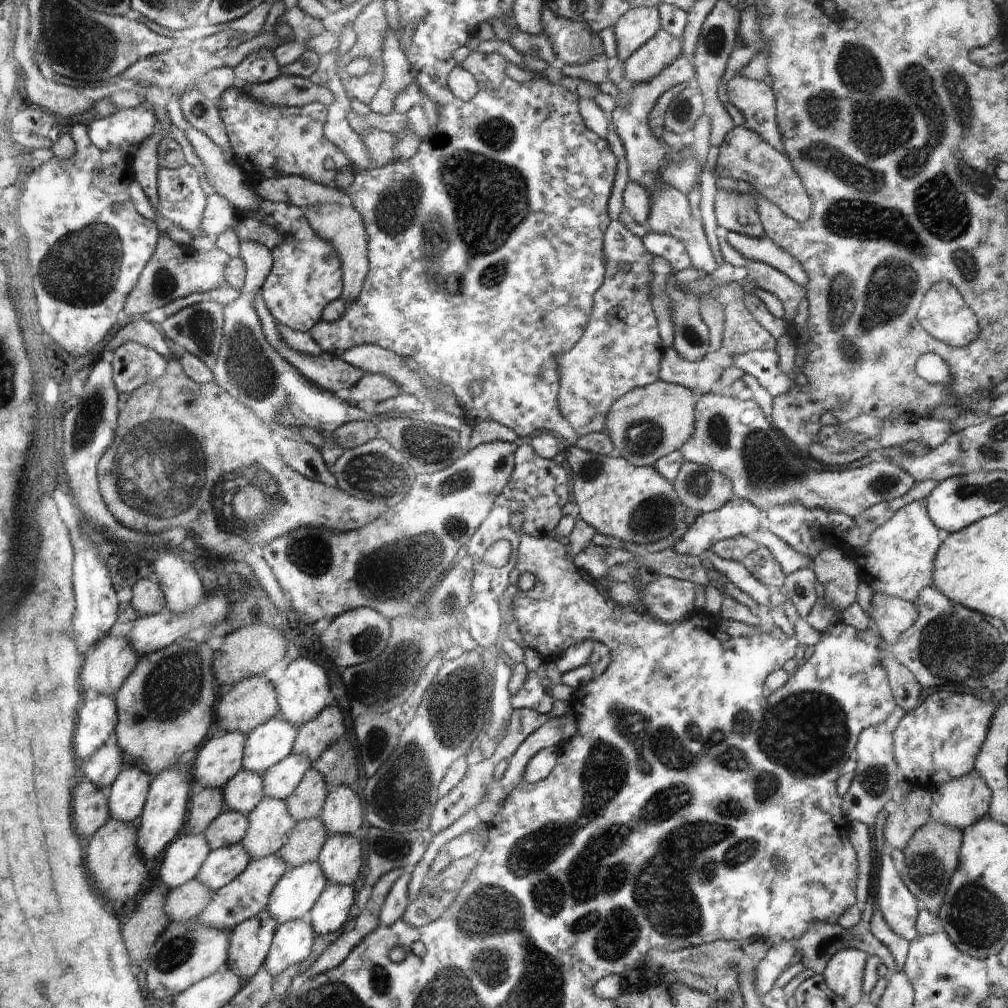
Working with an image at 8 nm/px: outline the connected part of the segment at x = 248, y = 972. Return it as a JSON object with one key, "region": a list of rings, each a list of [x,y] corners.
{"region":[[[264,908],[256,917],[244,921],[231,932],[230,970],[244,982],[250,981],[270,954],[276,919]]]}

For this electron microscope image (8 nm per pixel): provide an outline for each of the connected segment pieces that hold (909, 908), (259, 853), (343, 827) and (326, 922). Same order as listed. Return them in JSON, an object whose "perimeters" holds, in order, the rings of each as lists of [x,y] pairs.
{"perimeters":[[[[882,855],[878,884],[877,903],[886,924],[898,936],[914,940],[918,936],[915,927],[920,912],[918,901],[904,886],[900,867],[894,862],[892,855]]],[[[264,796],[263,800],[252,810],[250,828],[247,830],[247,836],[241,841],[242,846],[248,851],[252,859],[279,854],[280,850],[286,846],[296,825],[296,820],[291,817],[287,807],[288,804],[285,800]]],[[[337,786],[323,805],[321,819],[328,836],[356,836],[356,830],[364,824],[364,808],[360,798],[347,786]]],[[[327,885],[306,919],[317,935],[336,932],[344,926],[346,920],[350,920],[348,914],[352,904],[352,886]]]]}

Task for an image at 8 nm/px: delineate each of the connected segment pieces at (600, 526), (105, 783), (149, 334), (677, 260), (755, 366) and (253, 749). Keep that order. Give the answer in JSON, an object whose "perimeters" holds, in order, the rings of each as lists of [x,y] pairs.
{"perimeters":[[[[574,445],[565,447],[566,465],[572,471],[573,502],[564,506],[564,515],[576,513],[595,531],[591,543],[604,548],[622,549],[622,543],[634,543],[638,546],[656,542],[673,533],[676,524],[682,522],[687,507],[680,500],[675,485],[652,467],[635,467],[627,459],[616,455],[599,455],[582,450]]],[[[118,736],[104,746],[104,750],[99,750],[100,754],[95,754],[94,758],[86,764],[86,776],[100,788],[108,792],[115,785],[114,782],[119,780],[122,770],[126,768],[126,762],[123,751],[118,742]]],[[[140,320],[140,322],[132,322],[130,326],[126,326],[110,344],[108,348],[116,350],[120,348],[124,342],[128,340],[136,340],[136,342],[142,342],[146,346],[152,346],[152,348],[158,348],[164,356],[172,355],[170,350],[170,344],[166,340],[166,336],[148,320]]],[[[649,230],[643,236],[644,246],[652,256],[665,258],[674,271],[690,268],[690,259],[686,254],[685,244],[674,235],[657,233]]],[[[748,351],[731,357],[733,366],[752,375],[773,398],[794,385],[795,373],[780,372],[776,351]]],[[[280,714],[247,734],[243,768],[259,775],[290,756],[298,730]]]]}

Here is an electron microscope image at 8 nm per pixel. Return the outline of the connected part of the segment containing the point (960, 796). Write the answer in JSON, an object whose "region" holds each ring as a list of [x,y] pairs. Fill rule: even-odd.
{"region":[[[974,772],[943,782],[932,791],[931,818],[960,830],[988,816],[991,790]]]}

